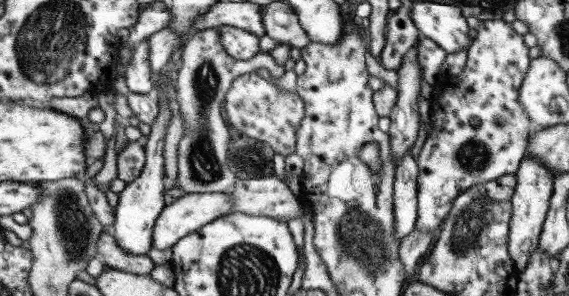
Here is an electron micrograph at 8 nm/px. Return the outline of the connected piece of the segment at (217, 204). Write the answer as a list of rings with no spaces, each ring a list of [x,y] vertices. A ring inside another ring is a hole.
[[[193,193],[179,197],[169,205],[164,205],[159,212],[152,227],[151,245],[159,251],[169,249],[178,239],[193,233],[203,227],[206,223],[221,217],[223,214],[231,213],[232,202],[229,193]]]

